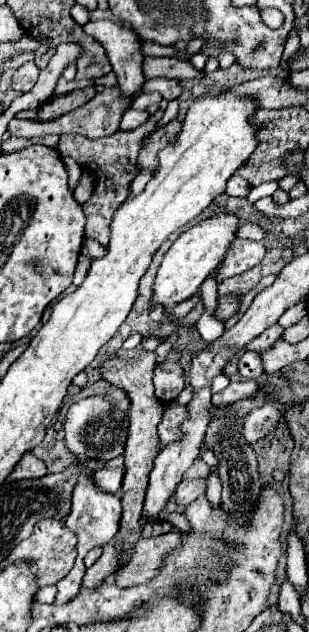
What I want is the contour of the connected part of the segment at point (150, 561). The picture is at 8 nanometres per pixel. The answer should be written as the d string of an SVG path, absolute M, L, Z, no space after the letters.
M173 530L169 534L161 534L155 538L141 538L135 544L135 554L119 574L115 574L115 584L121 588L131 588L137 584L145 584L159 574L159 566L163 560L181 544L181 532Z

